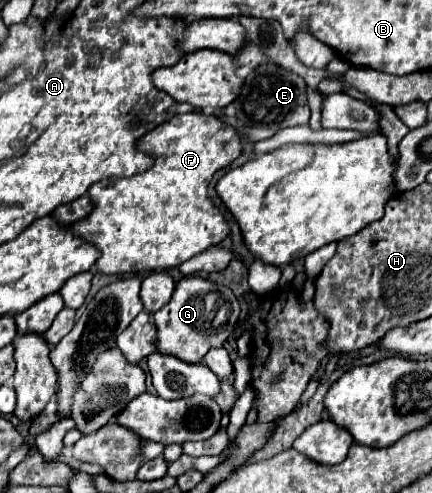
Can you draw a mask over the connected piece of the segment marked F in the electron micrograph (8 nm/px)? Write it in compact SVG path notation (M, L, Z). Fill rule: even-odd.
M198 111L182 115L178 113L166 125L158 125L154 131L144 135L138 145L142 151L154 155L154 167L148 173L140 173L130 179L106 179L94 183L90 187L94 213L76 225L70 225L78 237L100 249L102 257L96 261L96 269L104 275L172 269L208 247L222 243L230 233L230 225L226 223L224 215L208 197L208 185L216 171L228 167L242 155L242 139L234 127L228 127L218 117L208 117Z

